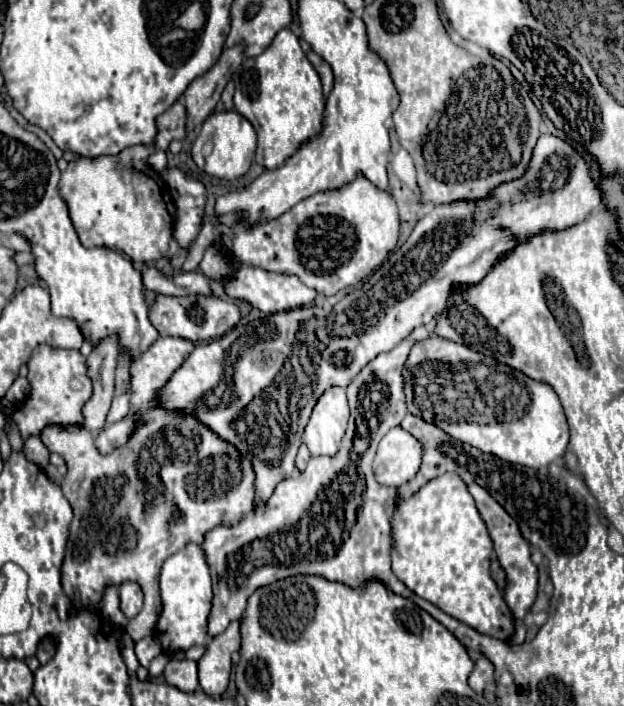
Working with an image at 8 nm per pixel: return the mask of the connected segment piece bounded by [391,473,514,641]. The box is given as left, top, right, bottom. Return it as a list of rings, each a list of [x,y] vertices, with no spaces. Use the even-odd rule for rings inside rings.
[[[444,473],[428,481],[410,499],[400,501],[391,519],[391,531],[394,535],[392,571],[410,591],[478,633],[510,641],[514,617],[502,599],[500,627],[500,591],[490,577],[492,541],[476,503],[458,473]]]

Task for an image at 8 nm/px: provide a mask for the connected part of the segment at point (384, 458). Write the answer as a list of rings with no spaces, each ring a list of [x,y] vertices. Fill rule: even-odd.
[[[394,427],[378,445],[374,459],[374,475],[380,485],[400,487],[414,479],[420,469],[422,445],[408,431]]]

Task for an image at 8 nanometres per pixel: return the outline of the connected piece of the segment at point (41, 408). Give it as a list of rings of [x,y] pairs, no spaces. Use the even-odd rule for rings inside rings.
[[[38,345],[32,351],[32,359],[28,361],[30,393],[26,401],[12,411],[10,421],[6,423],[6,431],[10,431],[10,425],[16,425],[22,441],[26,441],[30,435],[40,435],[48,425],[82,425],[82,407],[92,395],[92,381],[86,375],[84,365],[86,359],[76,349],[54,349],[48,345]]]

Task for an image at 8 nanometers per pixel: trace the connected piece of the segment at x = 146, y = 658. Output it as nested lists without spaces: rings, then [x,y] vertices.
[[[144,637],[136,643],[136,657],[142,667],[148,667],[150,661],[160,653],[162,653],[162,647],[154,637]]]

